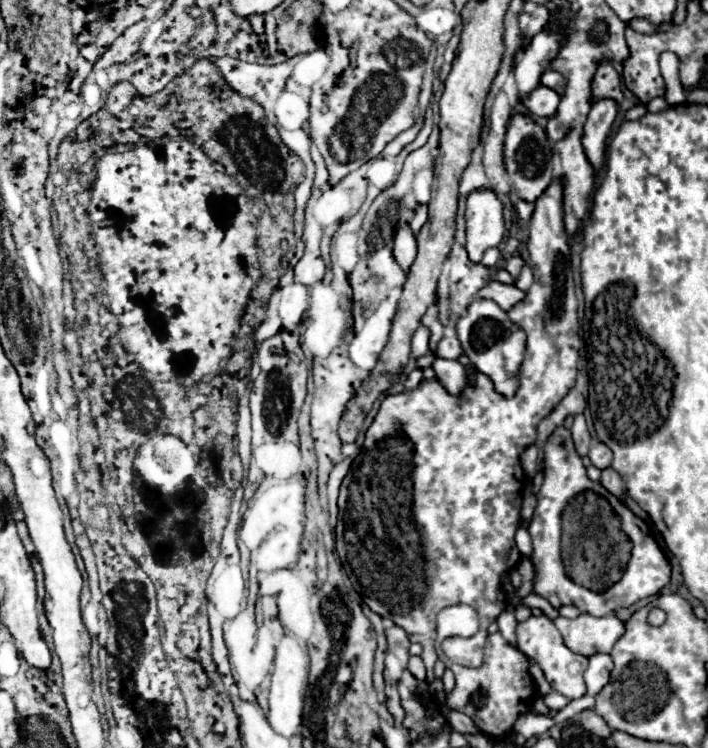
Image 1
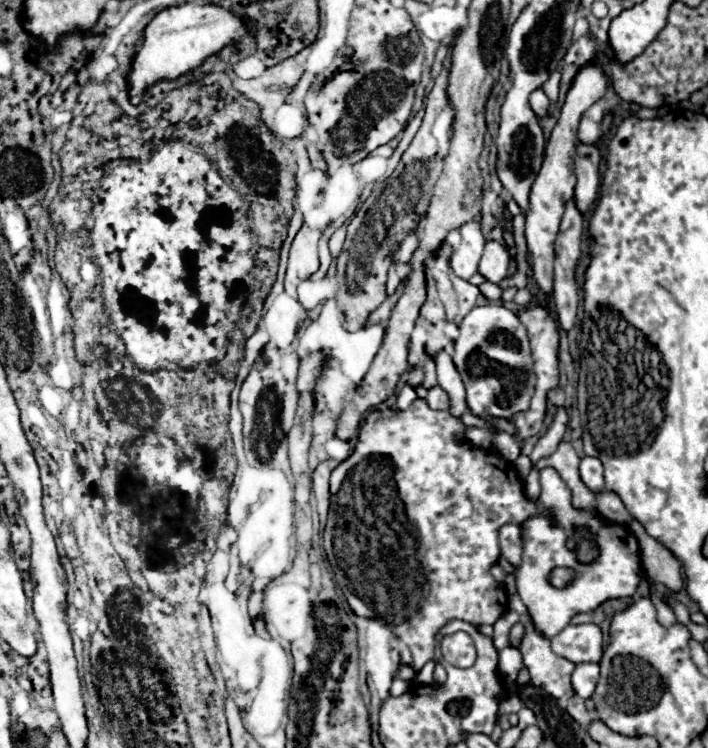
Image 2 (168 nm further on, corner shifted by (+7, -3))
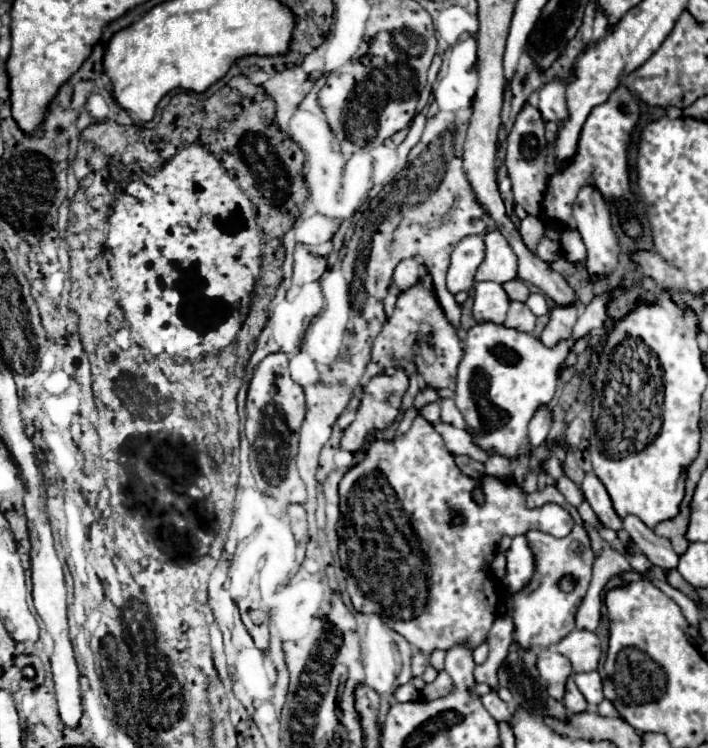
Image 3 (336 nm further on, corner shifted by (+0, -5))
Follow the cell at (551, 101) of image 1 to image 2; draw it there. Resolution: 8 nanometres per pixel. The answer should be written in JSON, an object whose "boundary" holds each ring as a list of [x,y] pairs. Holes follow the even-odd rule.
{"boundary":[[[536,89],[532,95],[530,95],[530,107],[532,111],[538,115],[538,117],[544,117],[548,113],[548,107],[550,107],[550,99],[546,97],[546,93],[542,89]]]}

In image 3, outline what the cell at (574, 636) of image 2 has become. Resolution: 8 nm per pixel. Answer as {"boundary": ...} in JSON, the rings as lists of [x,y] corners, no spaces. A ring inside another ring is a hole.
{"boundary":[[[587,629],[571,631],[555,645],[555,649],[571,661],[575,673],[597,669],[601,659],[601,641],[593,631]]]}

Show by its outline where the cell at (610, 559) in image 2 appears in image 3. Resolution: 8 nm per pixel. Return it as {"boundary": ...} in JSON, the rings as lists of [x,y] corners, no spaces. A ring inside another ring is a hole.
{"boundary":[[[547,485],[545,489],[529,493],[529,497],[527,497],[529,507],[539,507],[549,501],[565,507],[571,513],[575,527],[569,533],[569,537],[563,537],[563,539],[545,535],[541,531],[529,531],[529,535],[527,535],[529,547],[535,555],[535,573],[533,573],[533,579],[529,581],[529,585],[523,587],[523,591],[515,593],[507,601],[507,615],[515,621],[515,637],[523,649],[533,647],[533,645],[539,645],[539,647],[555,645],[575,629],[575,613],[587,593],[587,587],[591,581],[591,567],[597,557],[595,551],[591,549],[591,539],[589,539],[587,531],[583,529],[583,521],[581,521],[577,509],[567,503],[565,495],[557,489],[557,485]],[[567,573],[577,579],[577,587],[571,593],[563,593],[557,587],[557,581]]]}

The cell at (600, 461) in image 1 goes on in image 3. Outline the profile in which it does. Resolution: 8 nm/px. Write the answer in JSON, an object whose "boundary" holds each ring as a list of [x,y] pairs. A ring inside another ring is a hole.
{"boundary":[[[587,473],[581,483],[581,491],[605,527],[609,527],[609,529],[621,527],[621,517],[615,513],[611,497],[597,475]]]}

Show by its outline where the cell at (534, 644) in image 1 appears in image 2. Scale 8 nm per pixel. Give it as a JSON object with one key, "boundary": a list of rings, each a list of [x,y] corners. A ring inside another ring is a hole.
{"boundary":[[[526,627],[526,635],[520,645],[522,661],[530,671],[532,683],[542,687],[548,695],[560,699],[572,691],[570,675],[574,671],[574,663],[564,657],[558,657],[550,649],[550,641],[534,631],[534,627]]]}

